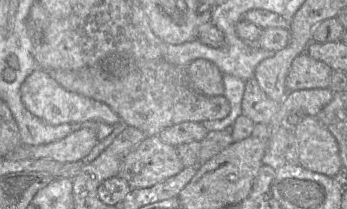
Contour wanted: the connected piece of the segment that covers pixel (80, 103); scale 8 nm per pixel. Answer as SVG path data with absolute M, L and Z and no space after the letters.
M42 68L33 71L24 80L20 87L20 95L26 109L31 114L50 125L60 125L64 123L73 124L86 121L97 121L109 125L117 125L121 122L119 115L108 105L66 90Z

